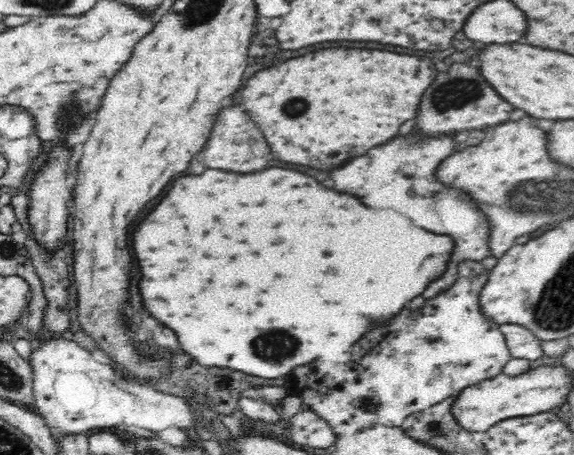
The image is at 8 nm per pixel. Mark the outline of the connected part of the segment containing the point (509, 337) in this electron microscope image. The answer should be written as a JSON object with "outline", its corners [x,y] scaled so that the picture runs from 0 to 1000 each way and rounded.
{"outline":[[[873,712],[871,723],[894,785],[916,787],[927,793],[948,782],[943,747],[932,741],[929,730],[923,730],[918,721],[897,712]]]}

